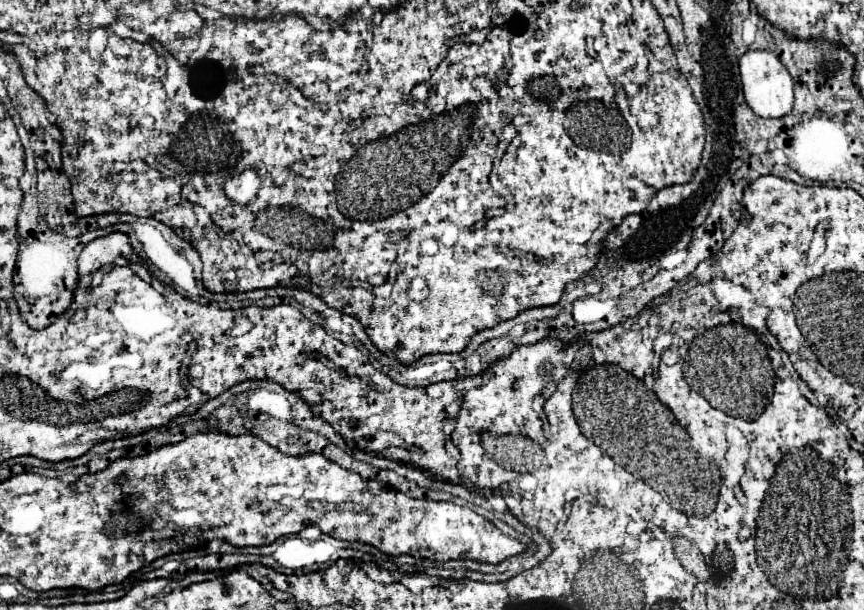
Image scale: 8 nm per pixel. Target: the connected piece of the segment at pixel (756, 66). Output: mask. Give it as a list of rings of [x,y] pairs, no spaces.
[[[747,51],[739,59],[743,95],[759,117],[785,117],[793,109],[793,79],[785,65],[769,51]]]

